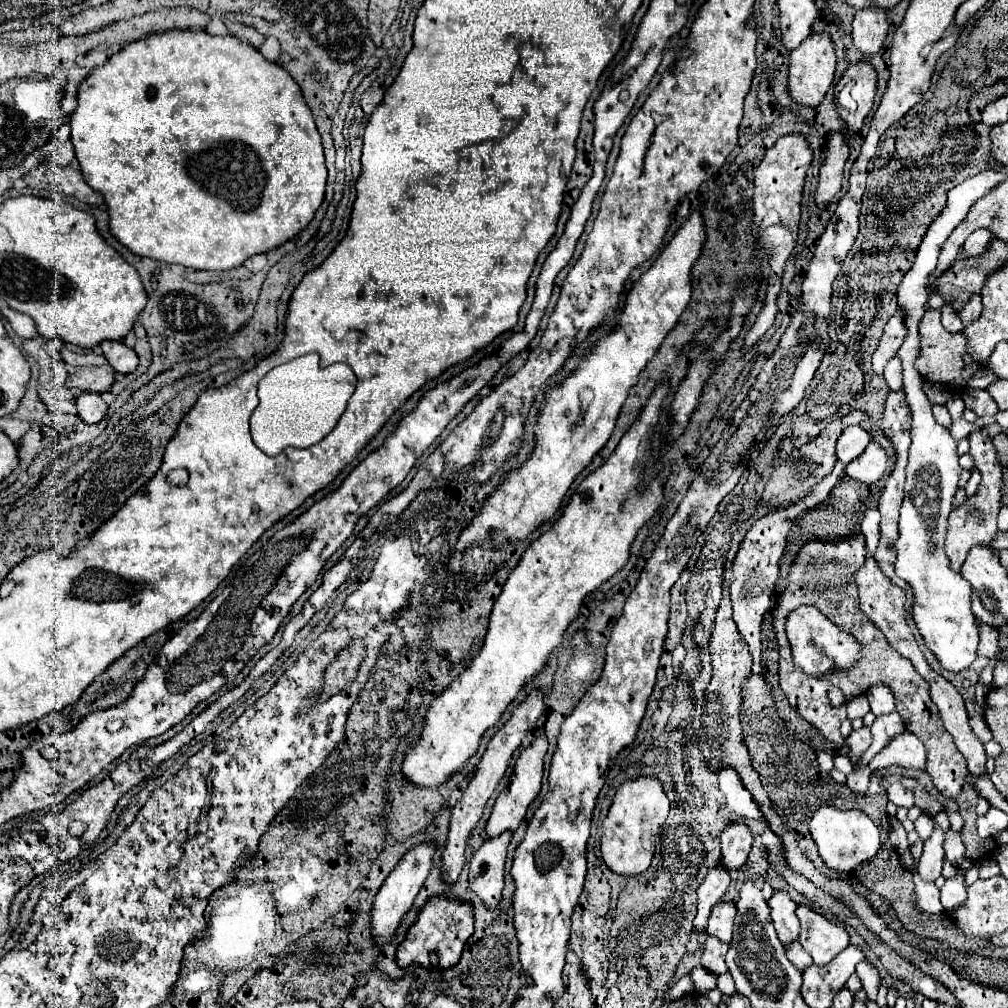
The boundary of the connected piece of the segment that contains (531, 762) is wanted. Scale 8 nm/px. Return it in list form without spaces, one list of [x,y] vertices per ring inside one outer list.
[[[539,734],[517,758],[517,764],[515,764],[515,774],[511,776],[511,782],[509,786],[499,794],[495,806],[493,806],[493,812],[491,812],[491,818],[487,822],[487,836],[499,836],[501,832],[505,830],[515,830],[519,826],[519,822],[525,818],[525,812],[529,808],[529,804],[537,798],[539,790],[541,790],[541,778],[543,778],[543,760],[545,760],[545,754],[547,754],[547,736],[545,734]]]

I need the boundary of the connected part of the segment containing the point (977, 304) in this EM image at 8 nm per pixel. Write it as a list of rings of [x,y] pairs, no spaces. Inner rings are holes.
[[[973,294],[973,296],[969,298],[969,302],[967,302],[967,304],[961,308],[961,312],[959,312],[959,318],[961,318],[963,326],[969,326],[971,322],[975,322],[975,320],[979,318],[981,310],[983,310],[981,298],[979,298],[979,294],[977,294],[977,296]]]

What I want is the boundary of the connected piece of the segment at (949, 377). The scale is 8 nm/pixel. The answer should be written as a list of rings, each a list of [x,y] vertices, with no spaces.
[[[929,308],[921,320],[919,338],[921,338],[921,356],[917,358],[917,370],[921,370],[921,376],[931,384],[943,384],[949,390],[967,388],[967,382],[973,378],[973,374],[977,374],[981,364],[969,356],[965,348],[963,332],[955,332],[955,334],[947,332],[941,324],[941,312]]]

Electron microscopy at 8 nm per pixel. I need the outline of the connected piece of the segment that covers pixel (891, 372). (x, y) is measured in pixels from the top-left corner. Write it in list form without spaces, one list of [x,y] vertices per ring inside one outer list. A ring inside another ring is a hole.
[[[897,356],[887,362],[883,378],[885,378],[885,382],[887,382],[887,386],[889,386],[891,390],[901,390],[901,388],[903,388],[903,386],[901,386],[901,360],[899,360]]]

